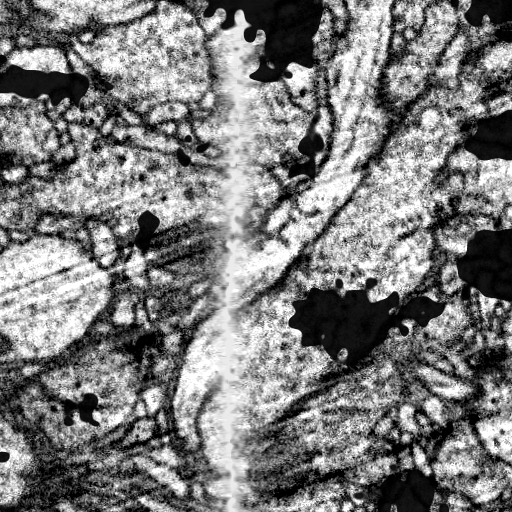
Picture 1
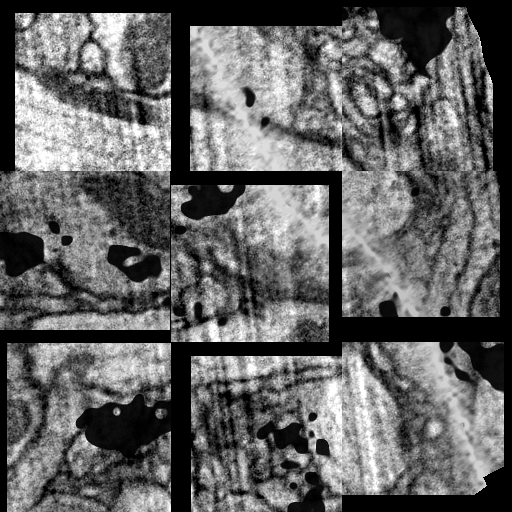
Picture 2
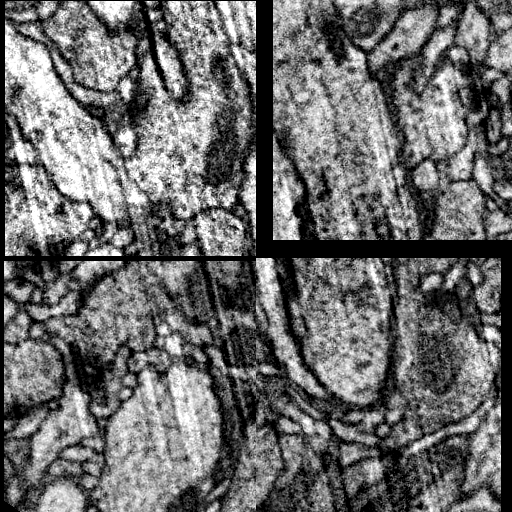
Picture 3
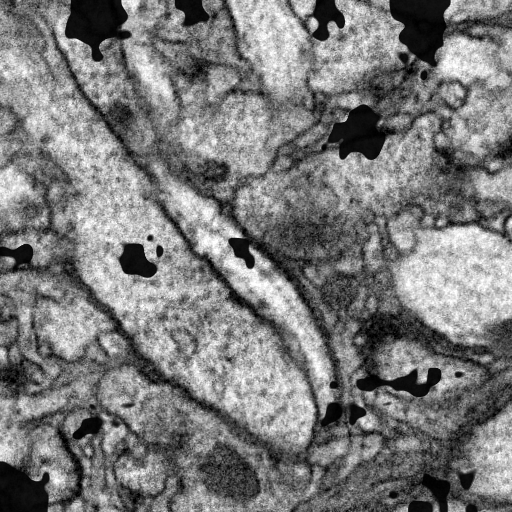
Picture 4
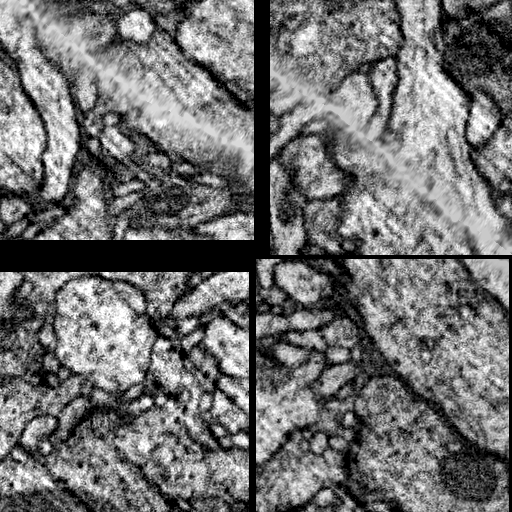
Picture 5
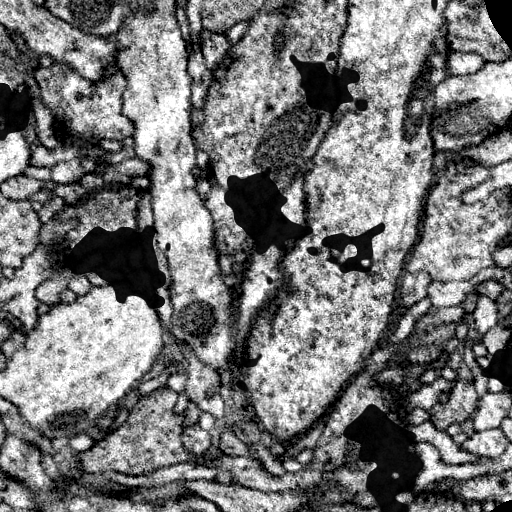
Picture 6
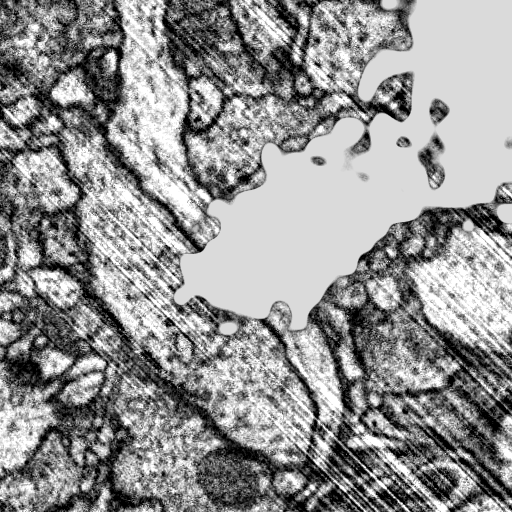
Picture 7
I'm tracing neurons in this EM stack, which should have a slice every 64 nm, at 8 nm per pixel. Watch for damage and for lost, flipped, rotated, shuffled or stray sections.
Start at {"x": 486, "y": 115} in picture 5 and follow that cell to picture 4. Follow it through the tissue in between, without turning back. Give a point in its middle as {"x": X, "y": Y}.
{"x": 221, "y": 79}

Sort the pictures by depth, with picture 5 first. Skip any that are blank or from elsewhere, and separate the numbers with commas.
5, 7, 1, 4, 3, 6, 2

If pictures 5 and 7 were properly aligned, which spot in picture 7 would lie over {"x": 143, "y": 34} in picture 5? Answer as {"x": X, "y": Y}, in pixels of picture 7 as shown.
{"x": 390, "y": 298}

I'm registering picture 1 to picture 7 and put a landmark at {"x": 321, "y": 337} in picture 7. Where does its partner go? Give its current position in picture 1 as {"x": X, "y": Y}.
{"x": 191, "y": 348}

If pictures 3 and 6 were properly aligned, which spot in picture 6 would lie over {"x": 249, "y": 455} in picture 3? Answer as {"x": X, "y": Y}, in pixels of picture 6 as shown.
{"x": 144, "y": 416}

